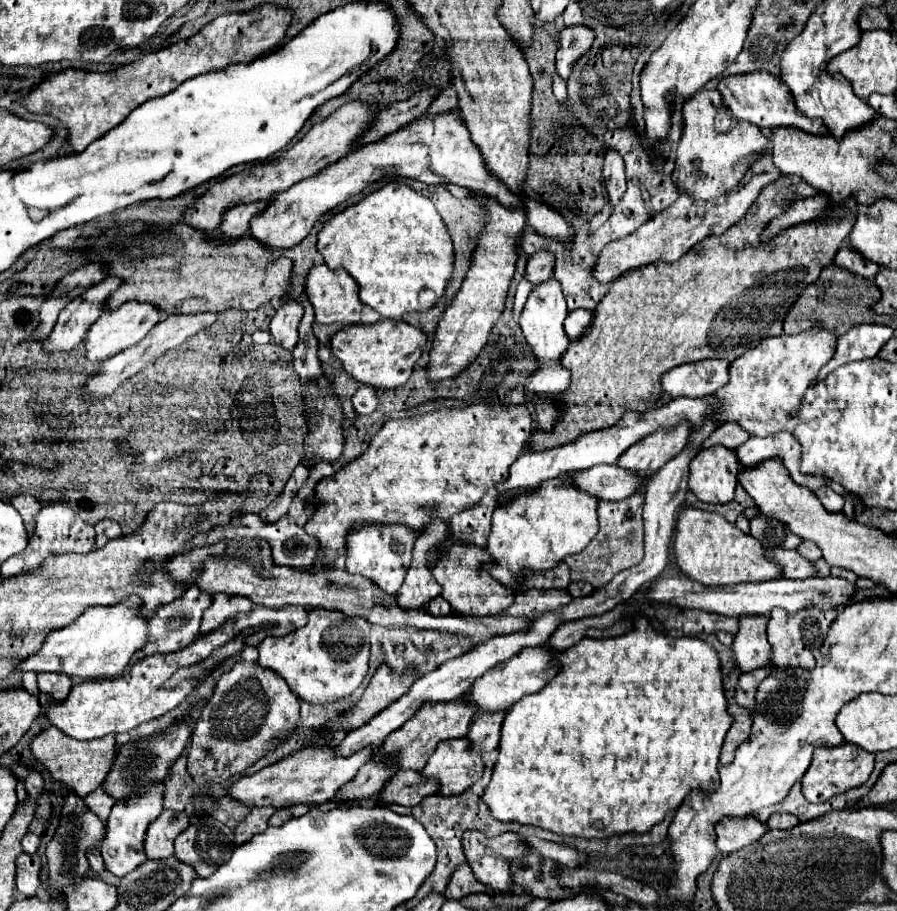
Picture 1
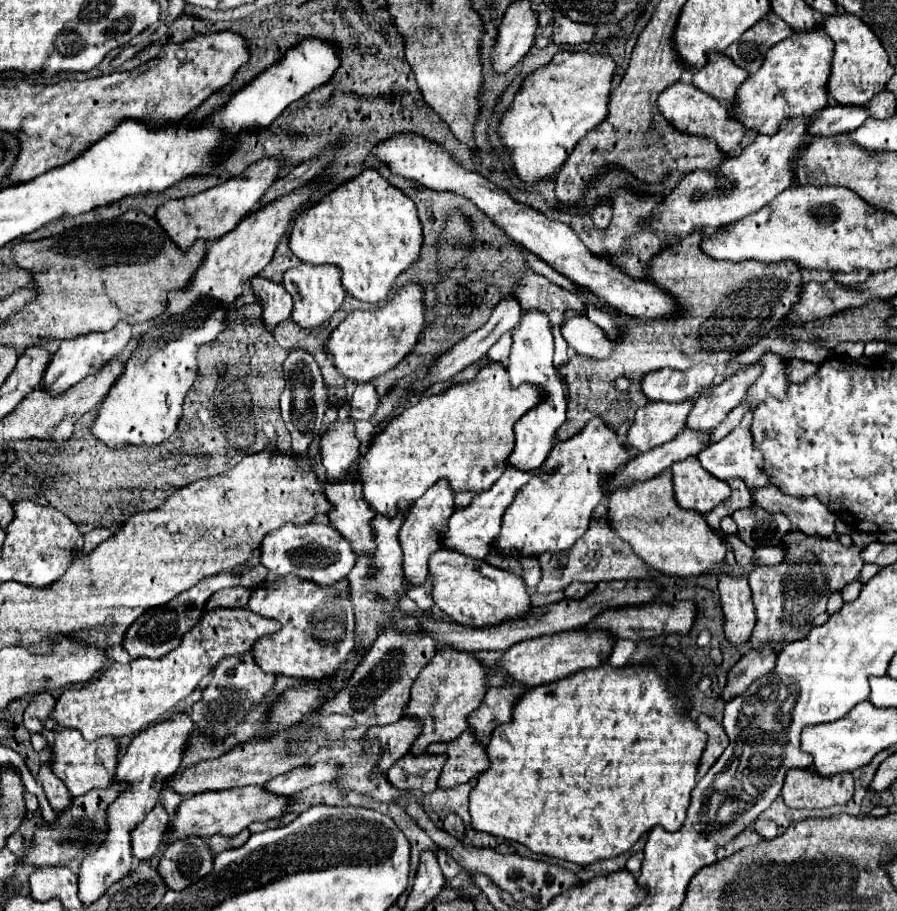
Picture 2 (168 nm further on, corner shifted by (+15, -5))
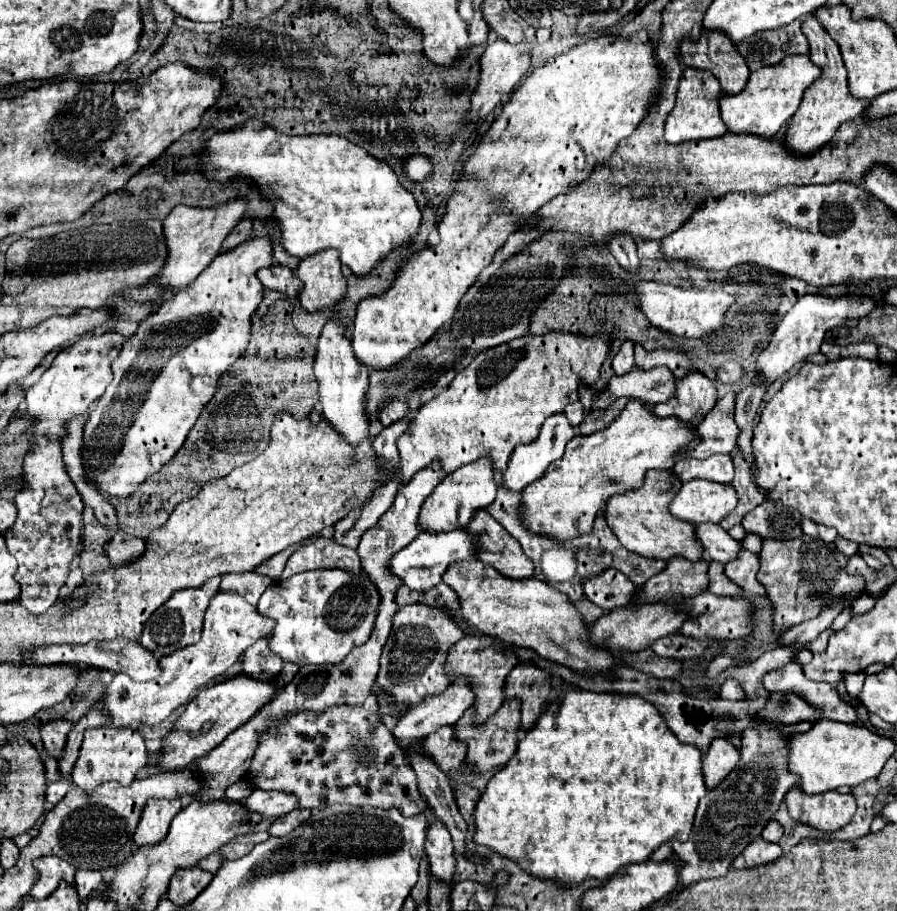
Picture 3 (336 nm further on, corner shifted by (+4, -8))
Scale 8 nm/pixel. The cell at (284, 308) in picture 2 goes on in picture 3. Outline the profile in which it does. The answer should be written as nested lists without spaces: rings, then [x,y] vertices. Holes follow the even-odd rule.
[[[271,265],[271,267],[259,271],[259,279],[261,279],[263,287],[275,289],[275,291],[283,291],[283,293],[287,293],[291,303],[297,303],[295,299],[297,299],[297,293],[301,291],[303,283],[299,283],[299,279],[295,277],[295,273],[289,267]]]

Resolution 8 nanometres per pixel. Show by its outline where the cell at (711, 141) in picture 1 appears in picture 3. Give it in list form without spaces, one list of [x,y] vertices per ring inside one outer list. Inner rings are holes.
[[[687,67],[681,75],[679,87],[677,87],[677,99],[675,107],[669,113],[665,121],[665,139],[707,139],[707,137],[719,137],[727,133],[725,123],[719,115],[719,103],[717,97],[721,93],[719,81],[709,71],[697,71]]]

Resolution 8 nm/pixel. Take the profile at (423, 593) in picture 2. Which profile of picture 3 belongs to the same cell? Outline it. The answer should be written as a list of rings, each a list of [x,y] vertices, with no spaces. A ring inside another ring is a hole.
[[[455,529],[449,533],[419,533],[407,547],[397,551],[387,561],[387,567],[405,585],[419,591],[423,587],[431,587],[435,583],[441,583],[441,575],[451,563],[475,557],[475,551],[477,551],[477,539],[469,533],[465,533],[463,529]]]

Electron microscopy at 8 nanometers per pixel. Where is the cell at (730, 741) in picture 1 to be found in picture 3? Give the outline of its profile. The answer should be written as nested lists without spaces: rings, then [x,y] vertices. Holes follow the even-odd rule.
[[[727,737],[713,739],[703,757],[703,779],[707,789],[715,789],[739,763],[739,751]]]

